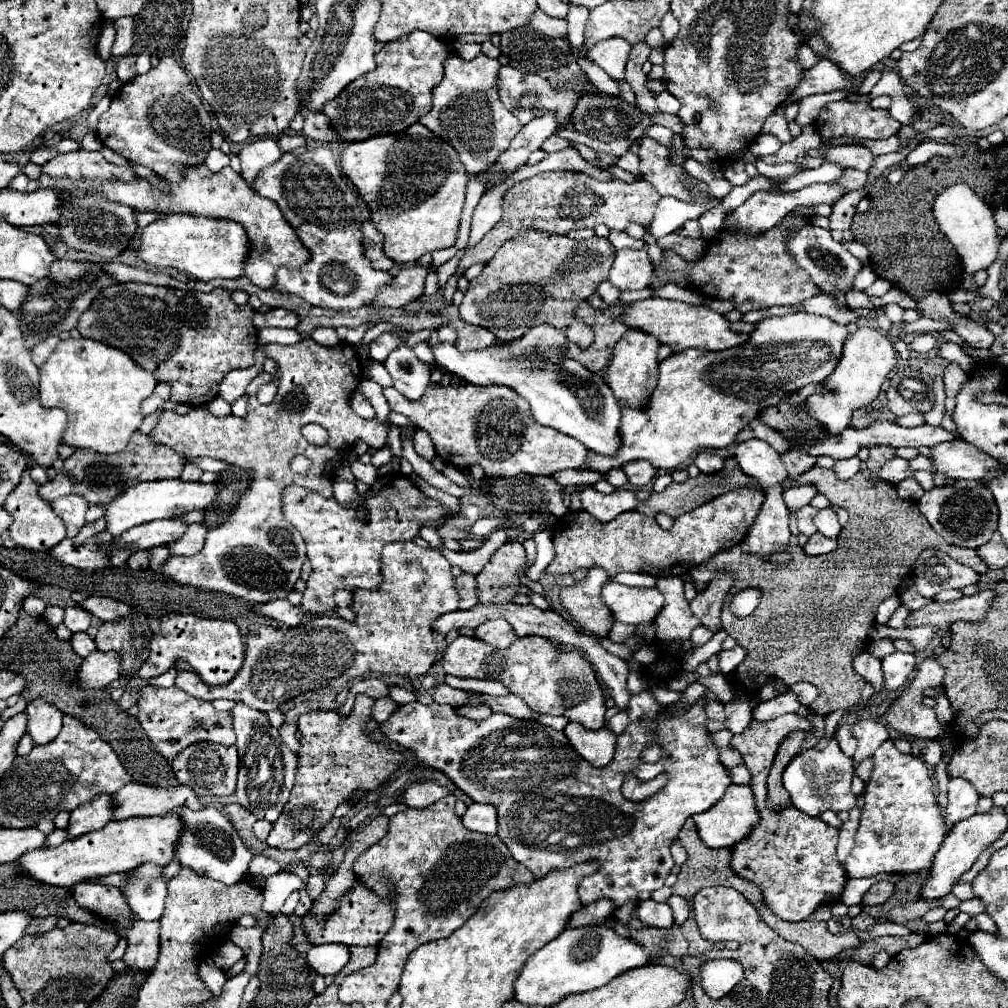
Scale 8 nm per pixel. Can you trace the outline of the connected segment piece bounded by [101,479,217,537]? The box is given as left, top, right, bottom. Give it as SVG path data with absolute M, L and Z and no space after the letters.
M161 479L161 481L137 483L133 487L127 487L127 491L115 495L111 501L101 503L101 507L105 511L107 531L115 537L135 525L143 525L155 519L169 519L173 515L179 515L191 509L211 507L215 501L215 493L217 493L215 483L205 485L205 483L185 483L181 479Z

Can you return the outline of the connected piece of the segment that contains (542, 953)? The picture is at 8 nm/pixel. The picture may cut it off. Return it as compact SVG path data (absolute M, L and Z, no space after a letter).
M589 925L589 927L565 929L557 939L553 939L551 943L547 943L545 947L541 947L535 955L531 955L527 959L527 963L525 963L519 979L515 983L515 999L521 1001L521 1003L525 1003L525 1005L539 1003L543 1007L549 1007L549 1005L561 1001L565 995L599 989L599 987L607 985L619 973L647 965L649 959L651 959L651 953L641 943L637 943L631 937L617 935L613 927L607 927L607 925Z

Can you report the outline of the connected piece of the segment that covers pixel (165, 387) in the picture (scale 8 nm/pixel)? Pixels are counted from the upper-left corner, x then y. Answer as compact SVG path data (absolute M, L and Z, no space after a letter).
M159 383L159 385L155 387L153 395L147 397L145 403L141 405L143 413L145 413L145 415L151 415L155 409L159 409L159 407L169 399L169 395L171 395L171 385L169 385L169 383Z

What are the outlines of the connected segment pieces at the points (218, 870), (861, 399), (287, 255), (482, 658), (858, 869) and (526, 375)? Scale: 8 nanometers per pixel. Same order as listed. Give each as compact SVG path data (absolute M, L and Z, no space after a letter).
M181 805L167 813L177 815L183 821L181 837L175 843L175 855L183 867L189 867L195 873L203 873L215 881L225 883L225 885L233 885L247 875L249 861L253 859L253 853L243 845L241 837L237 835L237 831L229 823L229 819L219 809L205 807L201 811L191 811Z
M869 327L857 329L853 335L847 337L843 347L843 357L837 369L829 375L829 379L825 379L821 393L811 395L807 399L805 411L813 415L825 427L825 431L829 431L831 435L837 435L849 425L851 413L855 409L869 405L879 395L879 389L887 373L895 367L895 363L897 363L897 353L891 345L891 339L887 339L883 331L869 329Z
M193 165L183 169L183 179L179 183L169 183L161 179L167 185L167 191L153 187L147 179L133 179L133 181L121 181L121 179L107 179L103 181L79 181L77 185L81 189L99 189L97 195L111 203L123 203L131 207L133 211L147 211L147 213L187 213L187 215L205 215L211 219L231 219L245 227L249 237L249 257L245 259L245 277L261 287L269 289L275 283L275 273L279 267L301 267L305 259L309 257L305 247L301 247L301 241L295 237L295 231L289 227L285 217L281 215L277 203L257 195L257 191L231 167L225 167L217 173L209 171L205 165Z
M459 635L443 657L443 669L455 677L495 679L501 681L513 695L521 697L535 713L567 715L569 721L577 721L587 729L605 727L605 699L597 683L593 665L583 659L575 649L569 653L557 651L545 637L517 637L507 649L497 649L475 637Z
M887 739L873 755L873 773L869 779L869 785L865 789L865 807L861 813L861 825L855 835L855 847L851 855L845 861L847 877L875 877L879 873L923 873L929 871L935 859L935 853L939 851L943 839L951 831L951 827L971 817L971 811L975 811L977 803L977 791L973 785L969 785L963 779L949 779L949 791L947 791L947 809L939 807L937 793L935 793L935 779L929 775L927 763L923 763L915 755L905 755L897 751L893 739Z
M427 341L429 349L433 351L433 357L435 357L435 365L437 367L443 367L445 371L473 383L473 385L503 385L503 387L509 387L513 389L515 393L519 393L523 399L529 401L531 405L531 413L535 417L537 423L545 425L545 427L553 427L557 429L559 433L565 433L577 441L581 441L587 449L593 449L601 455L615 455L617 447L619 447L619 441L617 441L617 427L619 427L619 405L617 405L617 399L613 397L613 391L609 389L609 385L605 383L605 379L593 371L589 371L587 367L581 367L579 361L575 359L563 359L561 363L547 363L545 367L539 367L537 365L537 357L539 357L539 349L529 349L525 351L525 355L519 355L515 357L509 349L509 345L497 341L495 345L491 347L485 347L481 351L467 351L467 353L461 353L457 347L453 347L451 343L437 343L437 345L431 345Z

